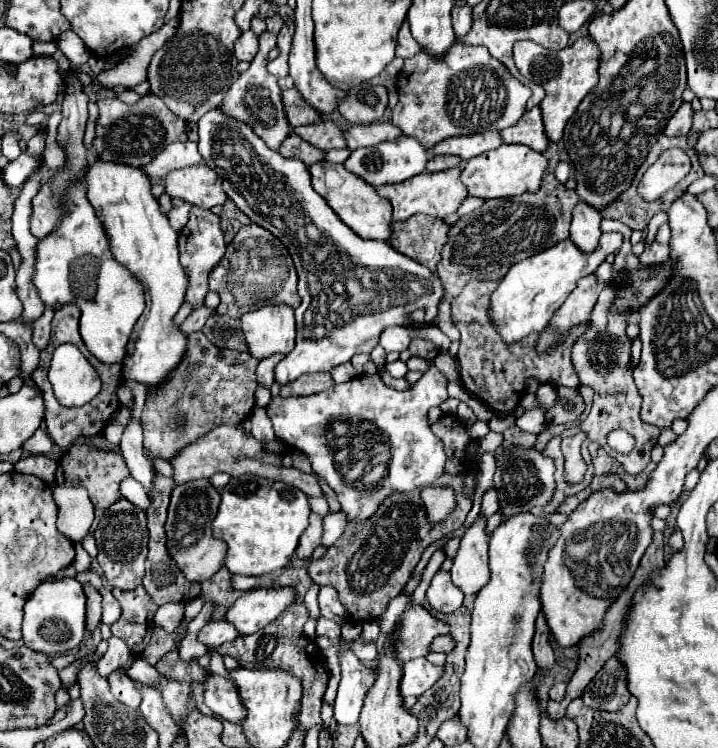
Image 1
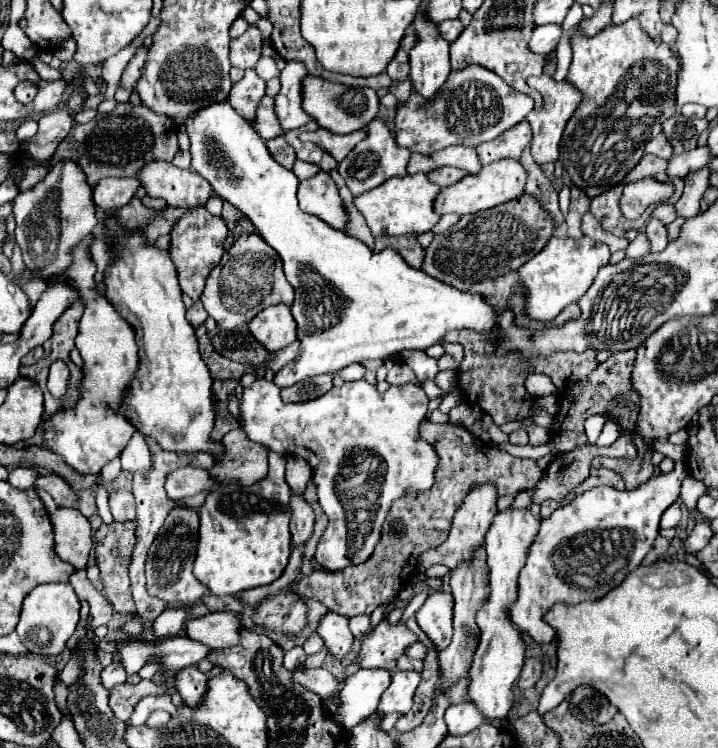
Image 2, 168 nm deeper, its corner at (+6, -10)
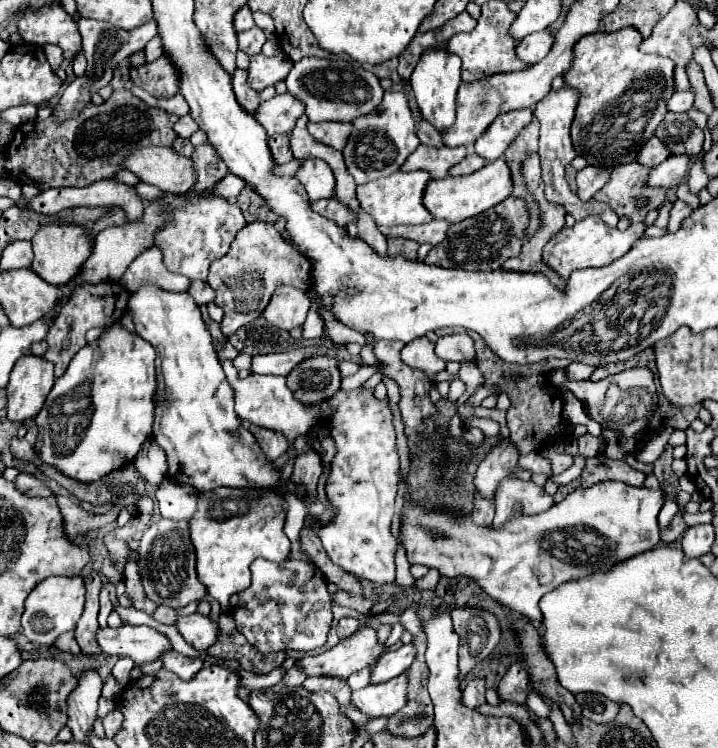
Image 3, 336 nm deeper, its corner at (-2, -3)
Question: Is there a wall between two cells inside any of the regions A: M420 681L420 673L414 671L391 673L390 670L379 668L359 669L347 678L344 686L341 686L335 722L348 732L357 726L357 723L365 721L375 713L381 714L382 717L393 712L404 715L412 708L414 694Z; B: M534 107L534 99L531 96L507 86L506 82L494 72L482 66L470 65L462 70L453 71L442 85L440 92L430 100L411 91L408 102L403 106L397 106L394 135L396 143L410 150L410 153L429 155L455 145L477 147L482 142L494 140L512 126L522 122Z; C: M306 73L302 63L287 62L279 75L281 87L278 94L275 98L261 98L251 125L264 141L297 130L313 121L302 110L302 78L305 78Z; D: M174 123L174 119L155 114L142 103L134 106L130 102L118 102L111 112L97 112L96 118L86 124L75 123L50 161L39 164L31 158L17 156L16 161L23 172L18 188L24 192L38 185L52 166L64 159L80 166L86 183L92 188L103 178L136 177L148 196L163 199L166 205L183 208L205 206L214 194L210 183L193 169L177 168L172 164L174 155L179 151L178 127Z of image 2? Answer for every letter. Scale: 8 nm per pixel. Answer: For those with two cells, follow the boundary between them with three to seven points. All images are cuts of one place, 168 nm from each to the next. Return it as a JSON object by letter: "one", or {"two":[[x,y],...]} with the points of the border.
{"A":{"two":[[393,673],[389,684],[379,698],[375,709],[376,712]]},"B":"one","C":{"two":[[274,98],[273,112],[284,133]]},"D":{"two":[[171,163],[163,160],[152,160],[145,164],[135,174],[136,176]]}}

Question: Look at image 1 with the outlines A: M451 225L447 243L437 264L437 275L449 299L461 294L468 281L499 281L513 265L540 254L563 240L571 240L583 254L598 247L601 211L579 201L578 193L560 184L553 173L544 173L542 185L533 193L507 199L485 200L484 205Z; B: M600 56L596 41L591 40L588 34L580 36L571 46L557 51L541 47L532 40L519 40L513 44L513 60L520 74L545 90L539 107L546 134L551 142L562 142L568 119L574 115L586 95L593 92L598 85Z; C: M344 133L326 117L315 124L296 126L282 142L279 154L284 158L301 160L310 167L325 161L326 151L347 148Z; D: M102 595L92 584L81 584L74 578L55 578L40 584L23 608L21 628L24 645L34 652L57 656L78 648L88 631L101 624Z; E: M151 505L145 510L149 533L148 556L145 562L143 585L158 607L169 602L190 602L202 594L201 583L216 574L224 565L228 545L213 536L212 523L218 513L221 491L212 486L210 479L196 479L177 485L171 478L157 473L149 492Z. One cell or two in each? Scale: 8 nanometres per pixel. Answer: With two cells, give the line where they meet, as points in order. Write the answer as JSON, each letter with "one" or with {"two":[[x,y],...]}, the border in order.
{"A":{"two":[[578,200],[572,210],[571,222],[568,228],[569,238]]},"B":"one","C":{"two":[[293,133],[309,142],[325,151]]},"D":{"two":[[83,585],[82,589],[86,598],[85,626],[88,630]]},"E":{"two":[[177,485],[170,492],[164,524],[168,554],[192,582],[200,583]]}}

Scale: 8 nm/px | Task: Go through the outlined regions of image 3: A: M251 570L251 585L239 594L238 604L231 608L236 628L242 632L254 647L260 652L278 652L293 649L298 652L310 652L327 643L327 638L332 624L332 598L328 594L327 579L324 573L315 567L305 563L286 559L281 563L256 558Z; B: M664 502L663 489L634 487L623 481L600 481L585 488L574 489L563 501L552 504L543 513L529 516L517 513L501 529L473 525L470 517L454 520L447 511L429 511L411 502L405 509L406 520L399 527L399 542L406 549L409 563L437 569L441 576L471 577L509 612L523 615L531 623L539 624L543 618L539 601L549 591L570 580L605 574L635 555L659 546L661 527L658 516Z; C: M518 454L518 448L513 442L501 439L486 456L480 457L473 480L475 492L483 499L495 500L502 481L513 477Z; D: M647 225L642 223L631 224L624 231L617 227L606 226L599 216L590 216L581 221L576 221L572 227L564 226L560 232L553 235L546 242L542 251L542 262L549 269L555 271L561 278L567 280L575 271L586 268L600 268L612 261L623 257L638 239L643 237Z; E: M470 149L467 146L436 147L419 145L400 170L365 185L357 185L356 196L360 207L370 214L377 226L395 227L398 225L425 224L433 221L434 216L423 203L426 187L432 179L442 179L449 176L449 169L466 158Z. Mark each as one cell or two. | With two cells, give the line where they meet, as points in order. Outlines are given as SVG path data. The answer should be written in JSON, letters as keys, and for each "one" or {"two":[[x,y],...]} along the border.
{"A":"one","B":"one","C":"one","D":"one","E":{"two":[[400,170],[425,170],[432,178]]}}

